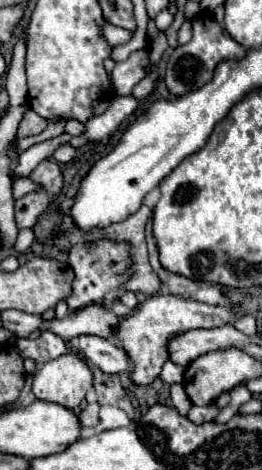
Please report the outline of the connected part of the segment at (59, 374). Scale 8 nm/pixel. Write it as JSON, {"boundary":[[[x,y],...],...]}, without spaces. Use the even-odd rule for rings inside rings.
{"boundary":[[[67,351],[65,355],[39,367],[33,377],[33,395],[41,401],[77,409],[85,393],[91,389],[91,381],[93,377],[85,359]]]}

